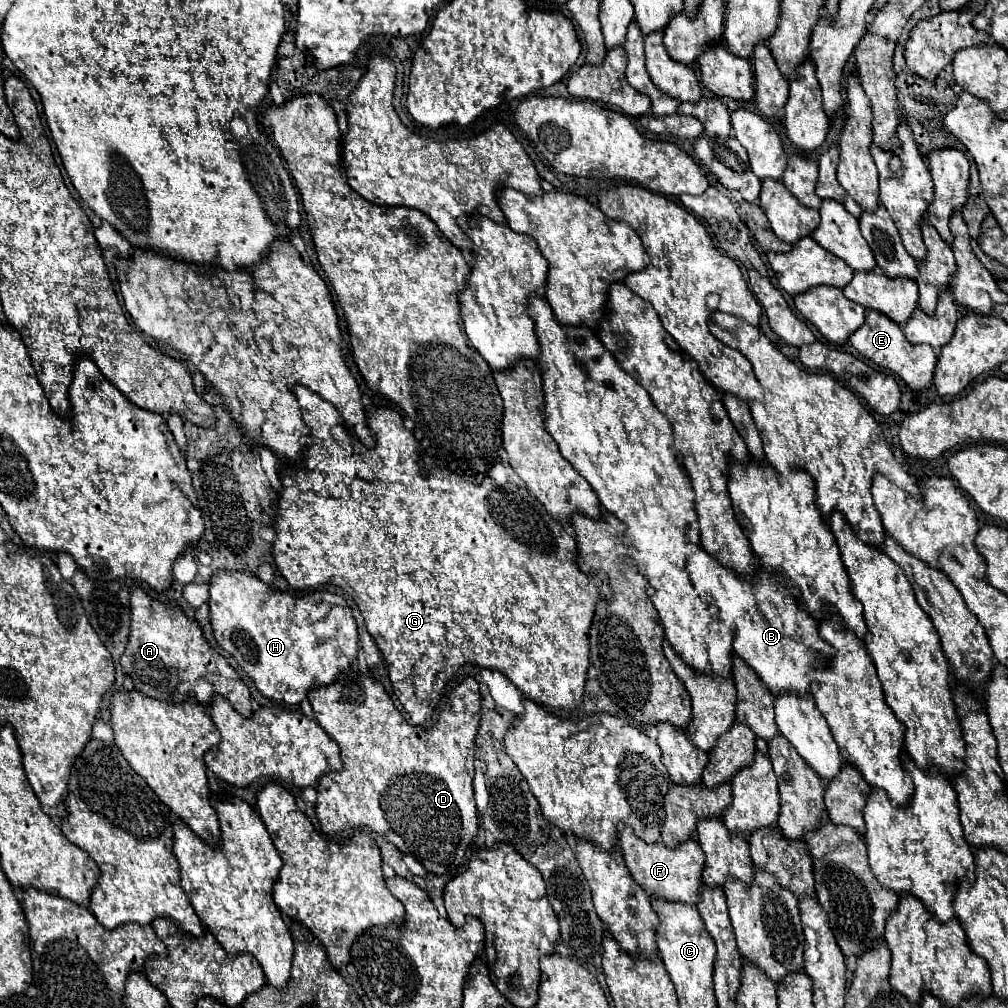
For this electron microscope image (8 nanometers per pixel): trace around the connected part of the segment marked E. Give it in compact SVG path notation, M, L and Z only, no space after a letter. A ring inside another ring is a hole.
M868 309L866 311L866 321L860 329L856 329L850 335L850 345L864 357L868 357L870 361L874 361L876 365L890 369L892 373L896 373L912 391L922 391L928 389L932 385L932 375L934 375L934 367L936 367L936 353L932 347L914 347L906 341L902 329L888 319L886 315L882 315L880 311Z

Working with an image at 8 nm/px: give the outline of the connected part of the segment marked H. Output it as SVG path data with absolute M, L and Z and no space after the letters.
M218 571L210 579L210 623L216 643L230 653L240 669L254 681L256 689L282 705L298 707L308 697L312 687L328 687L338 681L342 673L350 673L358 657L358 625L342 595L316 591L304 597L270 589L254 575Z

